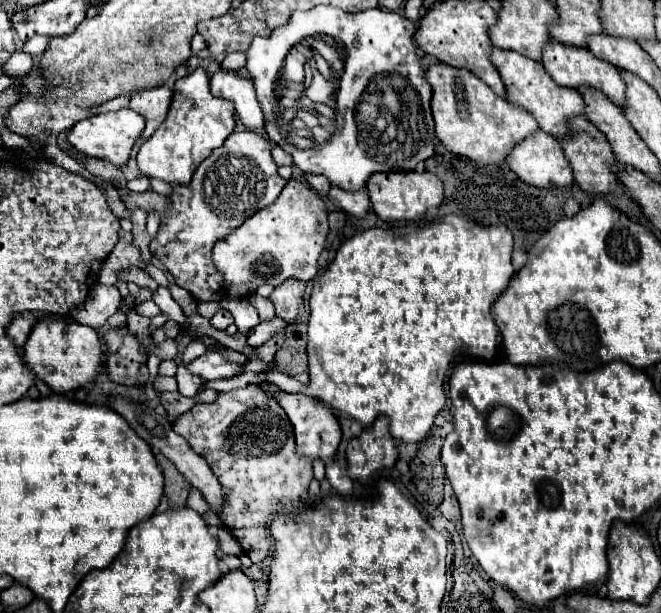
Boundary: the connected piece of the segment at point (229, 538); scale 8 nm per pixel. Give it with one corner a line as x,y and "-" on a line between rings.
224,526
214,528
212,532
214,532
214,536
218,538
220,550
222,550
224,554
230,554
230,556
240,556
240,554
242,554
242,546
238,544
238,540
234,540
234,536
232,536

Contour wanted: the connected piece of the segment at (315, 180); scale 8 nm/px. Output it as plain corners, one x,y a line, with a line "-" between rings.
306,174
306,180
308,180
308,184
310,184
318,194
322,194
322,196
326,196
326,194
328,194
328,190
330,190
330,186
332,186
324,176

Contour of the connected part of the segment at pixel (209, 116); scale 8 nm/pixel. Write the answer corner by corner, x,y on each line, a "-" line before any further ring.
196,68
192,74
176,80
174,84
176,102
170,106
166,120
158,130
140,146
136,162
140,174
146,178
158,178
170,184
190,184
194,170
204,162
212,150
220,148
234,130
234,108
228,100
214,98
208,86
208,74

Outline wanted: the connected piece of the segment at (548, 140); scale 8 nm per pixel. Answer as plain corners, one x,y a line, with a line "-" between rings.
542,130
534,132
530,138
522,140
522,144
518,144
512,150
512,154
508,156
508,166
512,168
514,174
518,174
518,178
536,188
570,188
574,184
574,174
570,162
562,152
560,140

